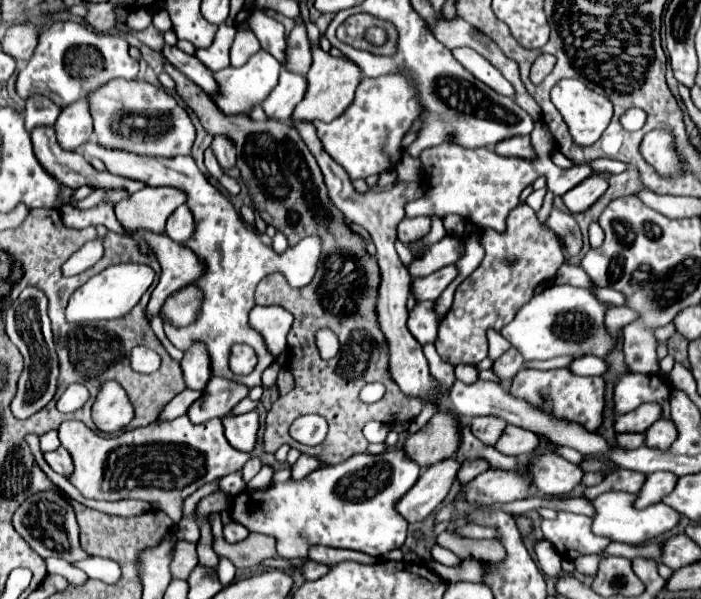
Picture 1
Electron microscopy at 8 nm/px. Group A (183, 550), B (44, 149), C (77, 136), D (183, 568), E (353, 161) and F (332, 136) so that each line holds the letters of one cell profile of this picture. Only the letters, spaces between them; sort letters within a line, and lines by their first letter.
A D
B
C
E F

